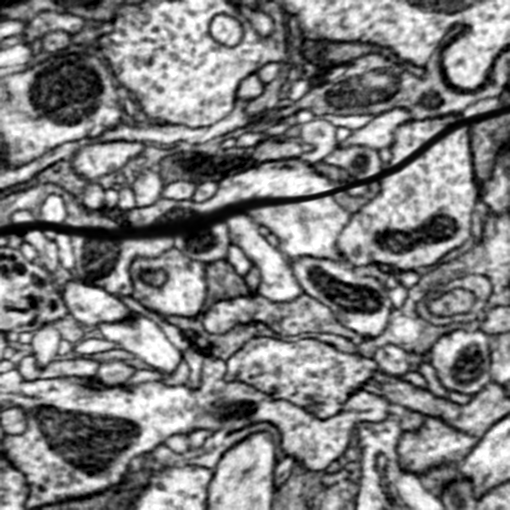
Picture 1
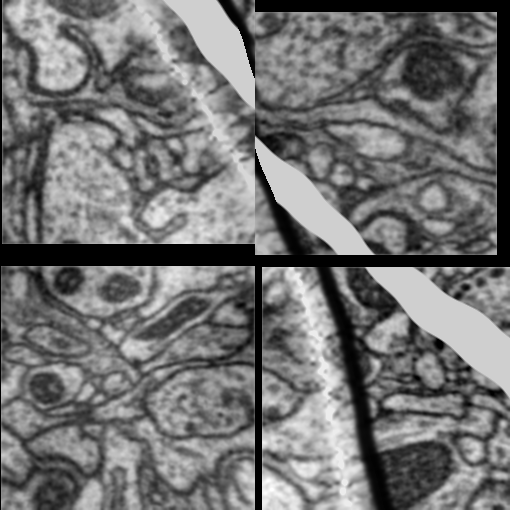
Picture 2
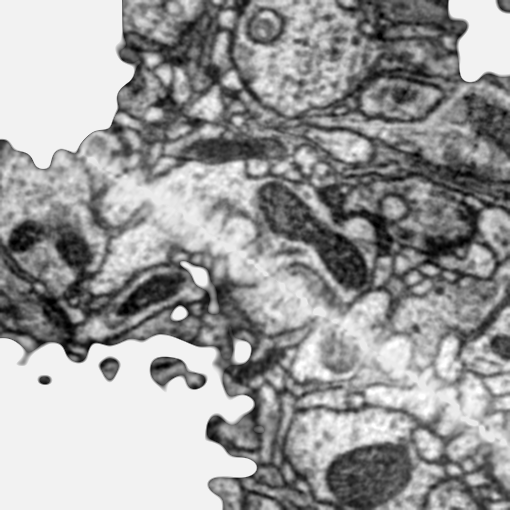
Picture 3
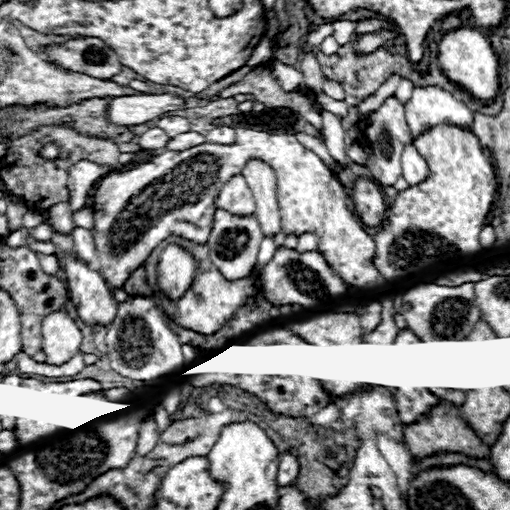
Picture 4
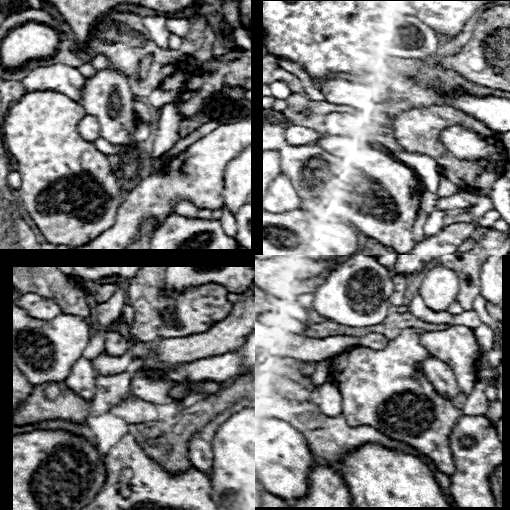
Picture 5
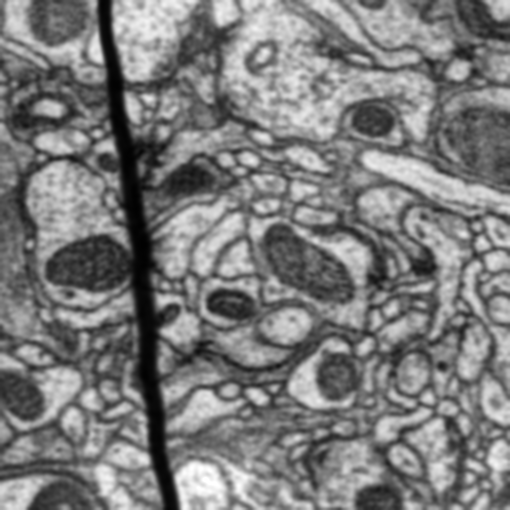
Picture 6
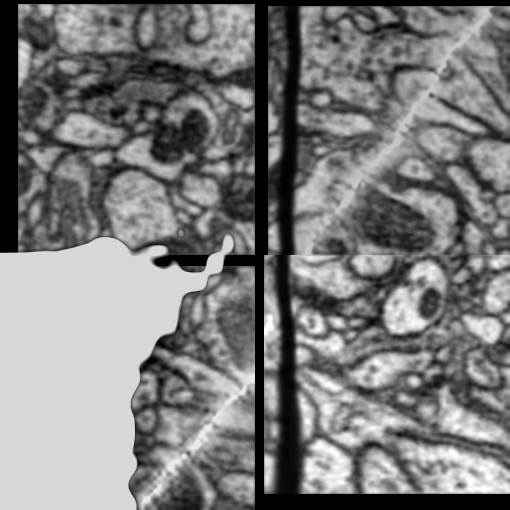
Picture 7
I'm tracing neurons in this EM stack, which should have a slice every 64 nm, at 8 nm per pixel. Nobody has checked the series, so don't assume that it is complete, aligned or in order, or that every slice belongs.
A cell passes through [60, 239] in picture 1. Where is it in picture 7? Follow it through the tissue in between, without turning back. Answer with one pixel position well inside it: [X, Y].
[472, 237]

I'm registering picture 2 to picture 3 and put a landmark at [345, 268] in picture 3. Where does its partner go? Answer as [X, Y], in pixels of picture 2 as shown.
[370, 287]

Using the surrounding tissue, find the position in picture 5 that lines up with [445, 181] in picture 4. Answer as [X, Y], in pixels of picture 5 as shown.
[54, 130]

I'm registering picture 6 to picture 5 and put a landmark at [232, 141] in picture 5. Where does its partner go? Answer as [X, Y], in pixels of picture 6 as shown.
[204, 218]

